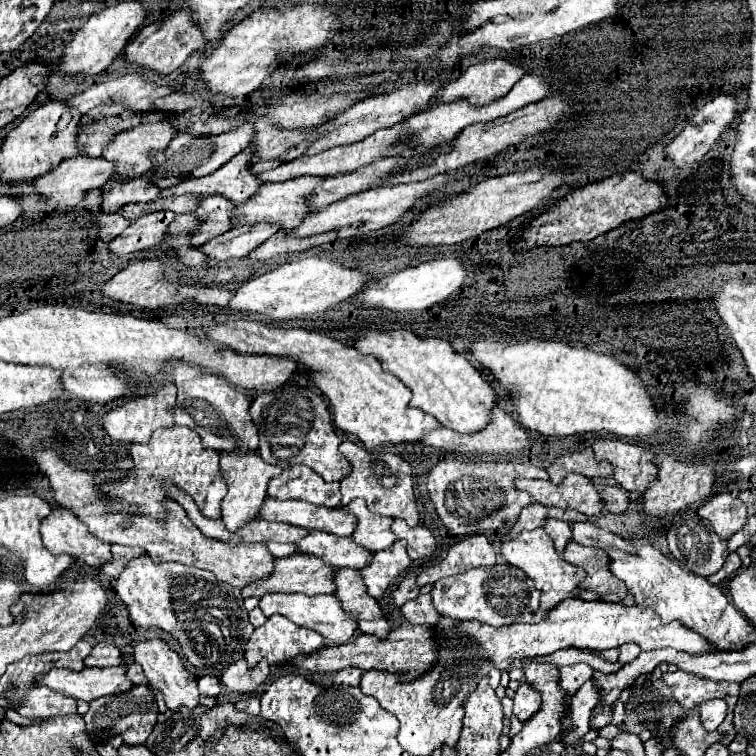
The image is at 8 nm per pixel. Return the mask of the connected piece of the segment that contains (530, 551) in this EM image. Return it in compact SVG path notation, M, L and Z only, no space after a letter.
M535 528L531 532L523 530L517 536L499 534L499 538L501 538L501 554L503 554L503 558L509 564L521 568L529 578L535 580L535 586L541 592L541 608L545 608L545 610L549 610L555 604L559 604L561 600L569 598L571 592L579 586L579 582L585 578L585 570L583 568L565 562L557 554L557 550L553 548L551 538L547 536L547 532L543 528Z

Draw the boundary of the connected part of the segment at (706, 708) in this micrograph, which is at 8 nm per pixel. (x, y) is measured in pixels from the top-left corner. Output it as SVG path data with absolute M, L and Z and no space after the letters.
M709 700L709 702L703 702L701 708L699 708L699 714L701 714L703 728L707 728L709 732L711 730L717 730L717 726L725 720L727 704L725 704L725 700Z

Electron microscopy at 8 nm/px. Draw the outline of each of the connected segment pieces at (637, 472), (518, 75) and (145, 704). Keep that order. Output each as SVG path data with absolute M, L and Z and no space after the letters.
M595 440L593 452L597 460L613 464L613 478L629 492L645 492L647 484L657 478L653 452L645 444L629 444L623 440Z
M503 58L485 60L465 68L457 80L449 82L441 90L441 102L467 98L473 104L483 106L505 96L525 74L527 68L523 68L521 64L513 64Z
M133 686L125 694L113 694L105 698L97 698L89 704L89 712L83 716L87 724L87 734L91 738L107 738L113 734L123 734L125 744L143 744L153 730L157 720L157 702L149 686Z

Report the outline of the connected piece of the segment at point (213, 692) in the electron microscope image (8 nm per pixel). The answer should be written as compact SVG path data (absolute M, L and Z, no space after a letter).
M201 676L197 680L197 686L199 686L199 692L205 696L219 696L221 692L221 684L215 676Z

